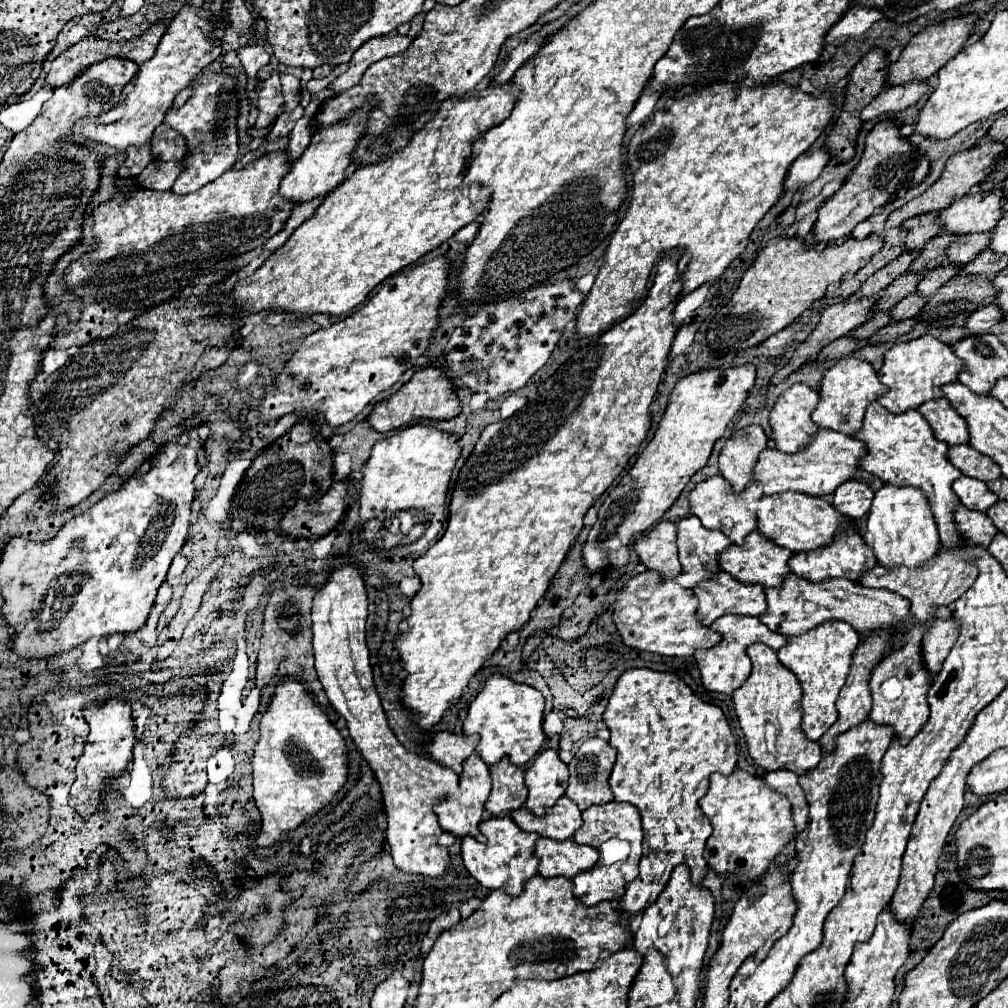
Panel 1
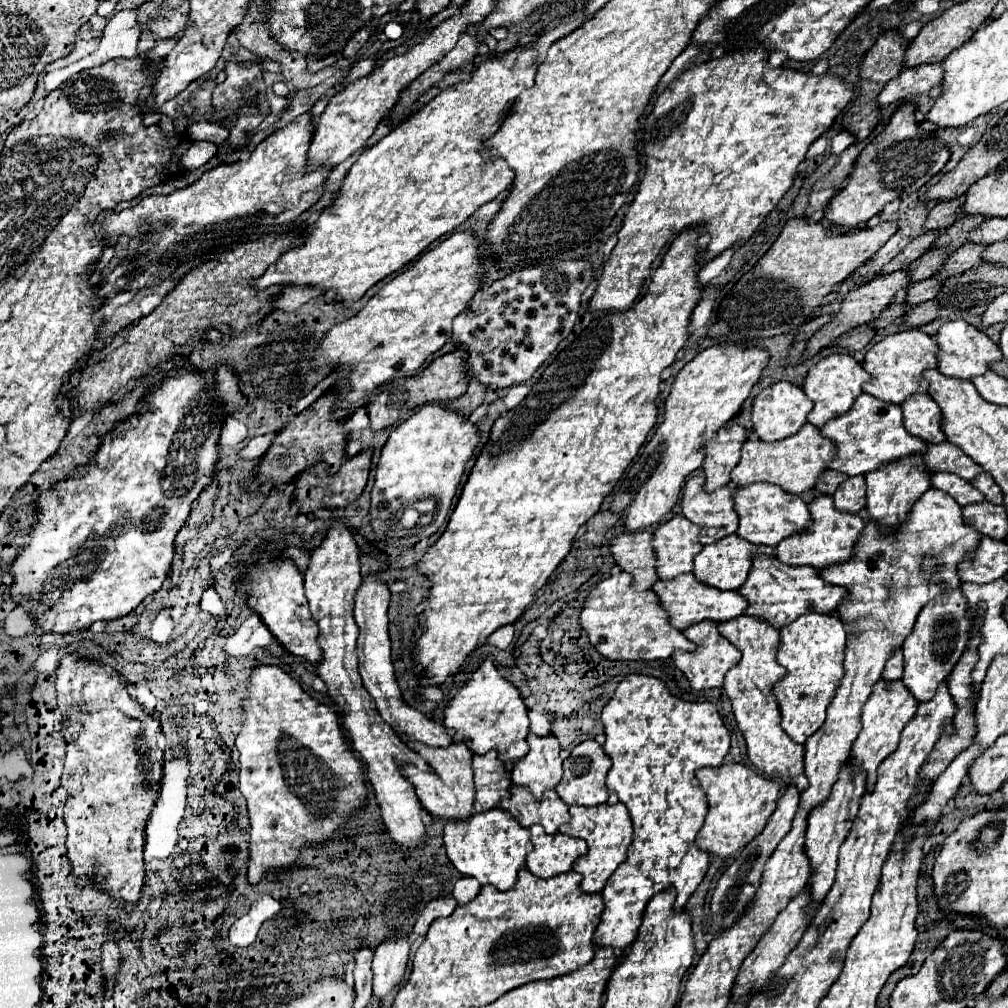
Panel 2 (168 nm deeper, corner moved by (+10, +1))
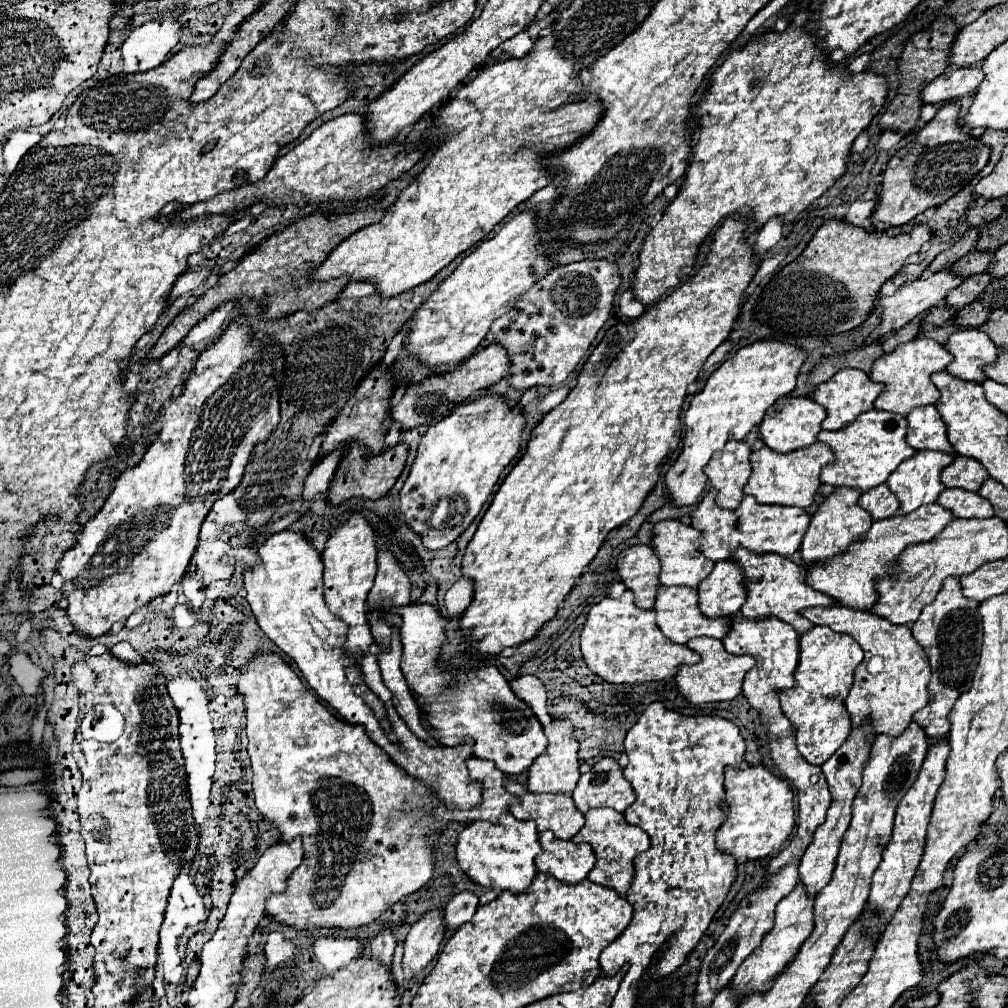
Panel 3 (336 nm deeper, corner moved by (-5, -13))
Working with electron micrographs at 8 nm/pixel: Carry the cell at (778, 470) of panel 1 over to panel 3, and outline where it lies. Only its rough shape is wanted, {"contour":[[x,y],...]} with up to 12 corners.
{"contour":[[823,442],[751,452],[743,488],[759,504],[807,508],[833,460]]}

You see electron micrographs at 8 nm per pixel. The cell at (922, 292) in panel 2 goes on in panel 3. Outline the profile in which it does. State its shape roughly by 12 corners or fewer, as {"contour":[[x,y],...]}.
{"contour":[[969,276],[959,288],[949,292],[945,302],[963,308],[975,302],[993,276]]}

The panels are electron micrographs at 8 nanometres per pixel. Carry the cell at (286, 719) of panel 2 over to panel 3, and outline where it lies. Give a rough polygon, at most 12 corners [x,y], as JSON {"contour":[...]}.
{"contour":[[279,654],[245,700],[255,804],[305,858],[267,916],[359,928],[421,890],[449,810]]}

